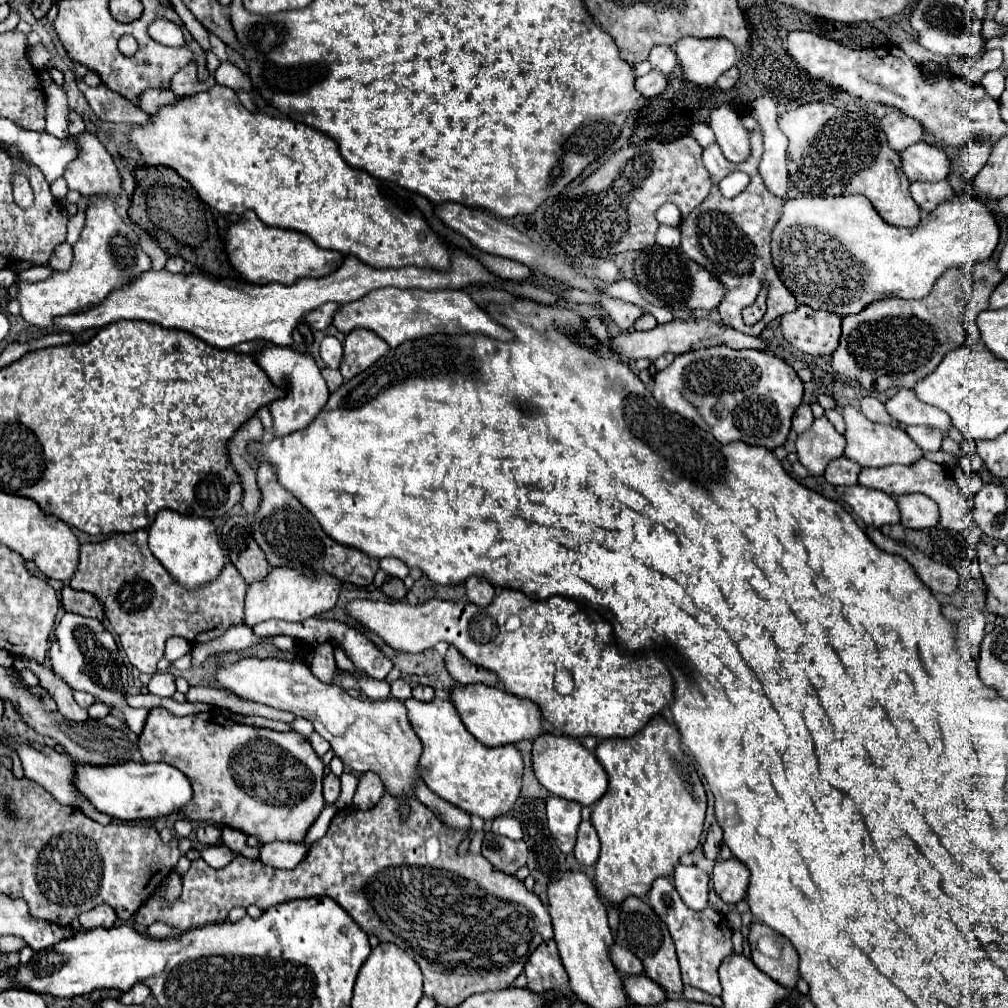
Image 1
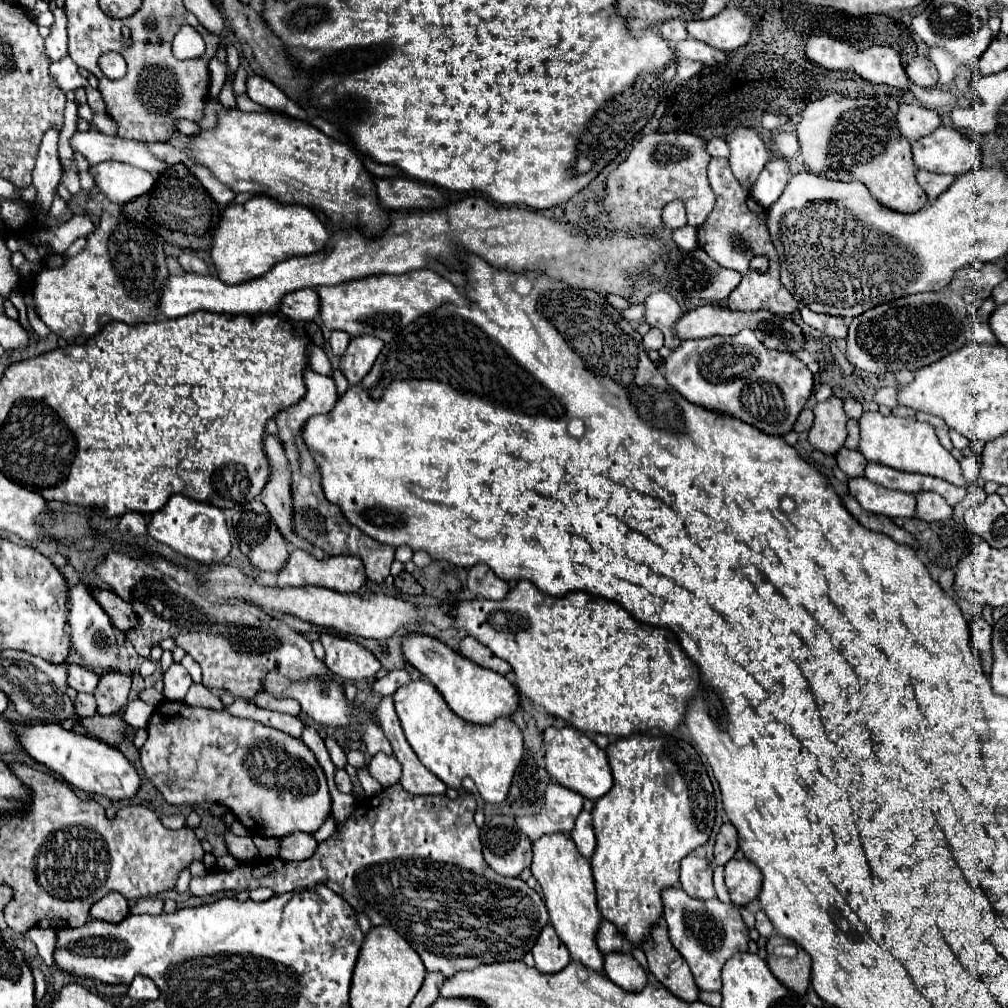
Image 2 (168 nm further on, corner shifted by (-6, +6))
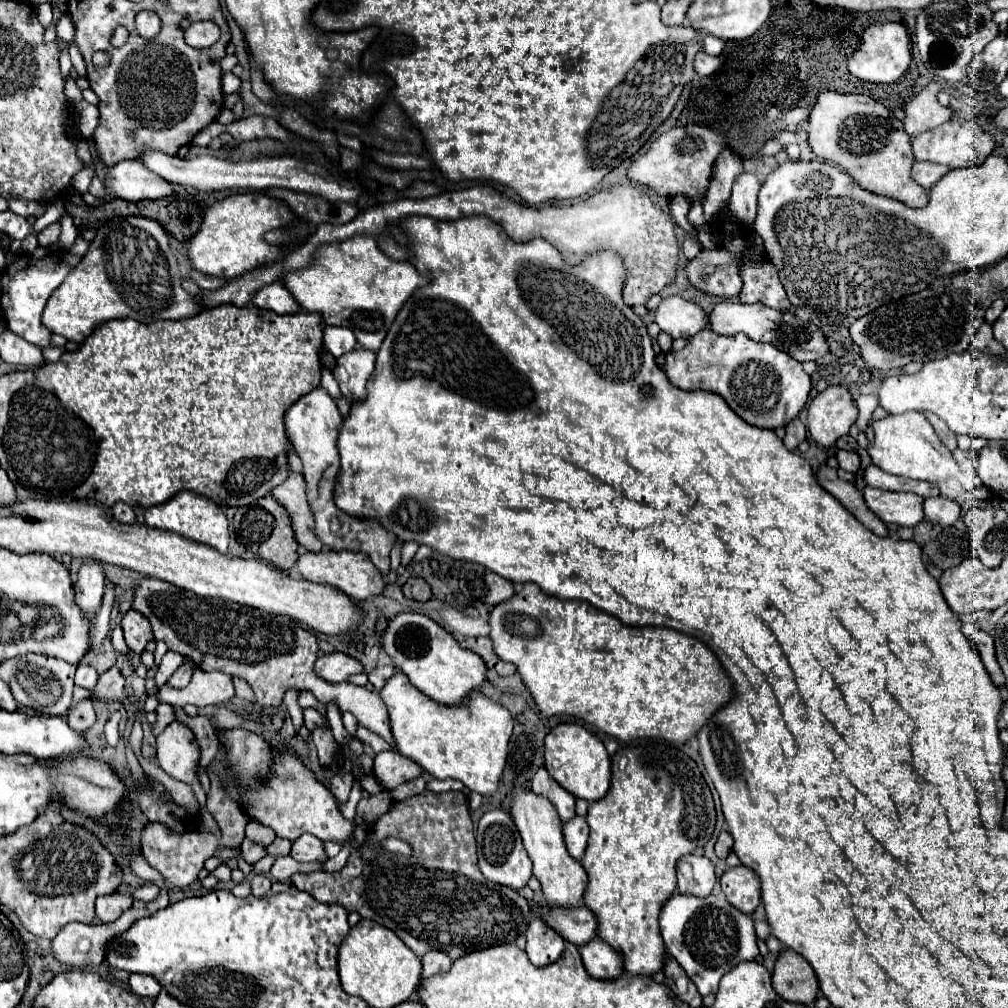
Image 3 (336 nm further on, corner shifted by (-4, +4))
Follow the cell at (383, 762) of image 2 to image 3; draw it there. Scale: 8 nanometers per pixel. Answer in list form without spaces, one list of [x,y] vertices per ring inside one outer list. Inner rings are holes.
[[[394,749],[378,753],[374,759],[374,777],[384,785],[386,791],[392,791],[406,781],[418,779],[422,773],[424,769],[416,761],[400,755]]]

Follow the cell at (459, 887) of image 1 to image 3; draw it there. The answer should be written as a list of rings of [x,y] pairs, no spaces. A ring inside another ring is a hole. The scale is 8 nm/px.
[[[424,791],[412,799],[398,801],[386,815],[382,815],[372,829],[368,831],[368,841],[376,843],[384,837],[400,837],[408,841],[414,849],[412,857],[382,853],[372,861],[360,861],[354,853],[348,857],[348,863],[338,873],[296,873],[292,875],[292,883],[300,889],[316,897],[324,903],[340,903],[348,911],[360,913],[362,919],[376,921],[388,929],[392,929],[416,955],[424,955],[428,949],[444,949],[452,959],[470,953],[472,949],[482,949],[488,945],[496,945],[500,941],[516,941],[518,935],[524,935],[528,927],[528,919],[532,917],[528,901],[514,889],[492,885],[476,865],[476,845],[474,845],[474,829],[470,819],[468,801],[462,791],[448,793],[432,793]]]

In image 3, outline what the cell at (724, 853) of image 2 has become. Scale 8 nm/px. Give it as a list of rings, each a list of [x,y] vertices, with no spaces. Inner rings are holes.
[[[722,831],[720,837],[718,837],[718,841],[716,841],[716,855],[720,859],[726,859],[730,855],[730,851],[732,851],[732,843],[734,843],[732,835],[728,831]]]

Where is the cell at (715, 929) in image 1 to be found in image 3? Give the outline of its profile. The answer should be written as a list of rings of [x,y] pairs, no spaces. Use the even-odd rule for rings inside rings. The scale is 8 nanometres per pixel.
[[[674,893],[662,907],[660,929],[668,953],[682,965],[702,995],[716,993],[720,979],[728,971],[742,961],[752,961],[758,955],[752,917],[740,913],[724,897],[708,895],[700,899]]]

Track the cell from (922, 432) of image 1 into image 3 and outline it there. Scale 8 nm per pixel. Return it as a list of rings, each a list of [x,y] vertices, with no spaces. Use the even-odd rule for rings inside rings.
[[[926,413],[926,419],[932,423],[932,427],[936,429],[936,433],[938,433],[938,437],[940,437],[940,441],[950,449],[950,451],[954,451],[956,449],[956,433],[952,433],[936,415],[932,415],[932,413]]]

